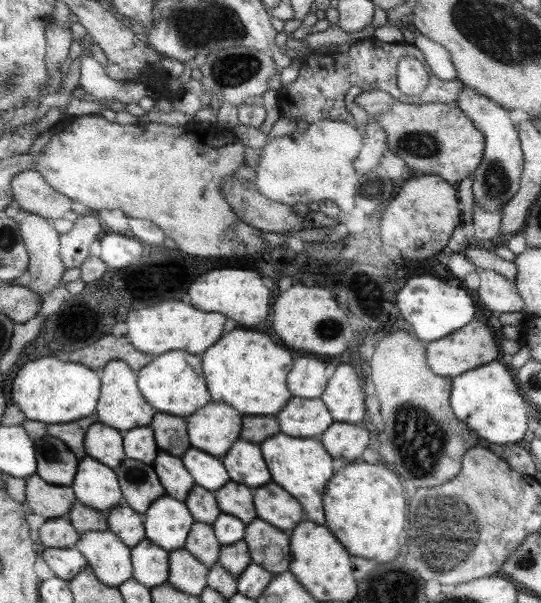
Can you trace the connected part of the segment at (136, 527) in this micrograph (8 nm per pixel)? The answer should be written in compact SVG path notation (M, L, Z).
M125 502L107 513L110 530L131 548L146 538L146 518Z

